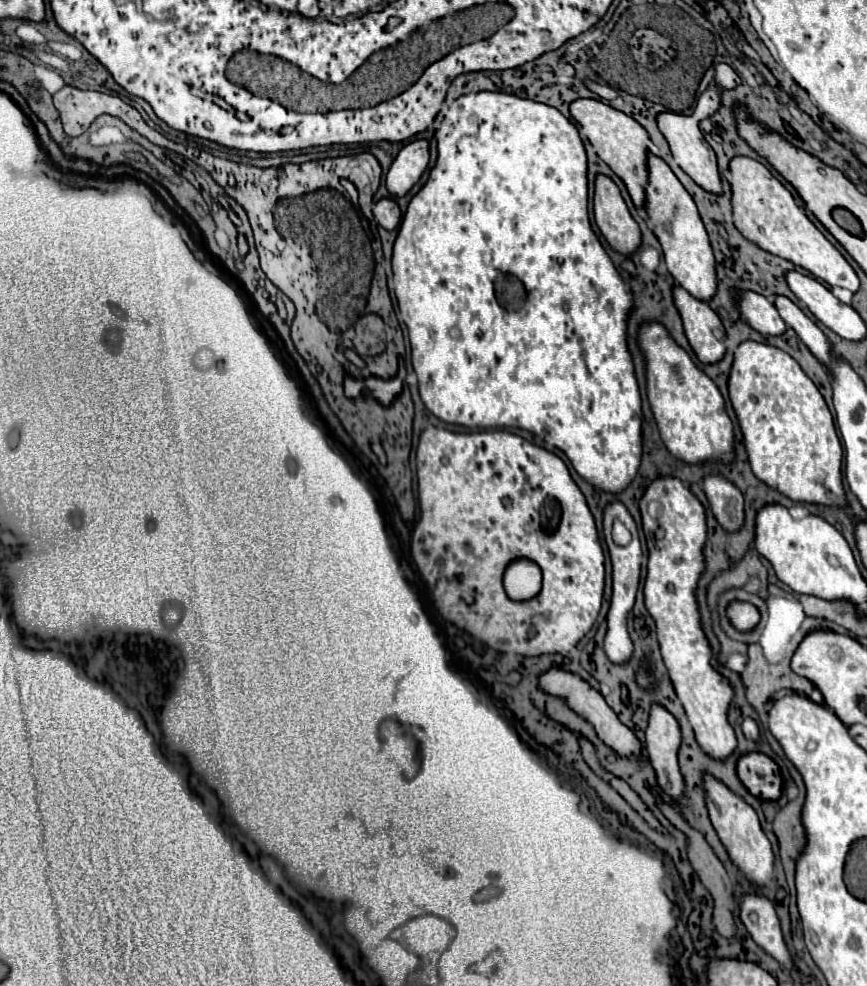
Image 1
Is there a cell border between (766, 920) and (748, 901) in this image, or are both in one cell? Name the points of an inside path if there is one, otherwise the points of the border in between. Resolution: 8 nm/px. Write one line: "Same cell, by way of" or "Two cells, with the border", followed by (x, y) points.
Same cell, by way of (762, 907)

